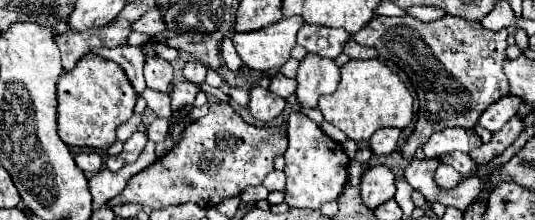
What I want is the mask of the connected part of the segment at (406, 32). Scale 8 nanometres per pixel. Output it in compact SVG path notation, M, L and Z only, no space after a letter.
M377 16L353 36L357 44L371 46L383 60L397 64L409 76L417 92L417 122L411 136L399 148L403 156L411 158L433 132L453 126L473 128L487 106L509 94L509 82L503 74L507 36L505 28L491 32L479 22L455 16L445 16L435 22L419 22L411 16Z

